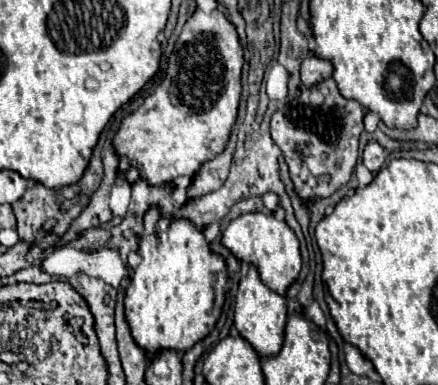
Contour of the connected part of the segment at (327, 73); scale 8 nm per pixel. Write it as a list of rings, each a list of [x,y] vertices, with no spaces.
[[[308,56],[302,62],[302,70],[300,70],[300,80],[304,88],[314,86],[316,82],[322,82],[326,78],[332,76],[332,64],[328,60],[316,58],[316,56]]]

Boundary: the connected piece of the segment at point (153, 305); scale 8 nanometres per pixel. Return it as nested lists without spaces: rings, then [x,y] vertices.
[[[150,208],[144,214],[144,234],[140,240],[142,262],[136,266],[130,286],[126,290],[124,308],[126,320],[136,344],[152,354],[160,348],[172,348],[186,352],[198,340],[208,334],[208,326],[214,322],[214,278],[226,276],[224,258],[210,252],[208,242],[200,228],[188,220],[174,220],[168,232],[158,230],[160,210]]]

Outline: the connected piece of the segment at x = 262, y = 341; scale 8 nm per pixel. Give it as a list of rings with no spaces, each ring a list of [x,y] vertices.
[[[250,268],[246,278],[240,282],[238,286],[238,294],[236,294],[236,306],[234,306],[234,328],[238,330],[238,334],[262,356],[276,356],[276,352],[280,352],[282,342],[284,342],[284,326],[288,320],[288,308],[286,308],[286,298],[268,290],[256,268]]]

